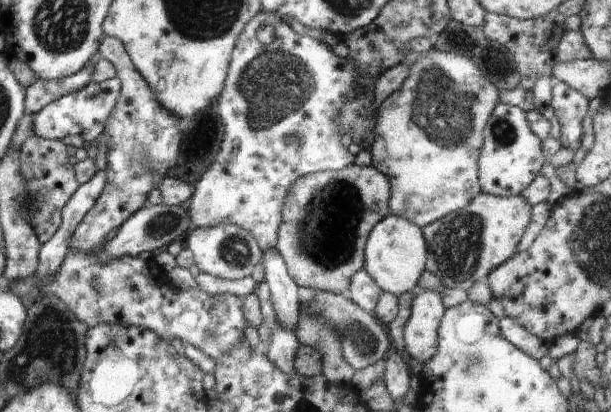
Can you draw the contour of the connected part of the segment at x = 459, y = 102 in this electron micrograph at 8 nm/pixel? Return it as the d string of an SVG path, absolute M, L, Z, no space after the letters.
M430 49L430 51L422 53L420 57L409 67L408 77L402 83L402 86L390 94L376 110L376 125L374 125L375 139L370 147L372 154L371 165L374 166L382 175L388 178L390 184L391 195L389 197L389 213L396 217L403 217L414 223L419 228L423 228L429 223L434 223L442 217L446 217L449 213L458 211L466 207L482 189L478 181L478 158L484 141L484 128L487 124L487 119L490 119L492 111L499 102L498 89L494 83L490 83L482 71L472 59L464 57L460 53L445 52L440 49Z

